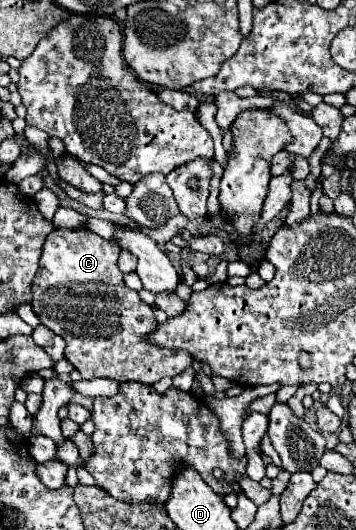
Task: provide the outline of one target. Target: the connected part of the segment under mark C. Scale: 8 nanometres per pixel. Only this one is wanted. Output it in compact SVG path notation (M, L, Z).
M54 229L42 247L40 267L32 283L32 309L38 313L44 327L54 331L66 341L64 357L80 371L82 379L106 377L118 383L138 381L154 385L162 377L176 377L192 365L192 355L184 349L152 347L146 337L156 329L158 321L154 311L140 301L138 293L128 289L122 281L122 273L116 265L120 247L114 241L106 241L88 229Z

